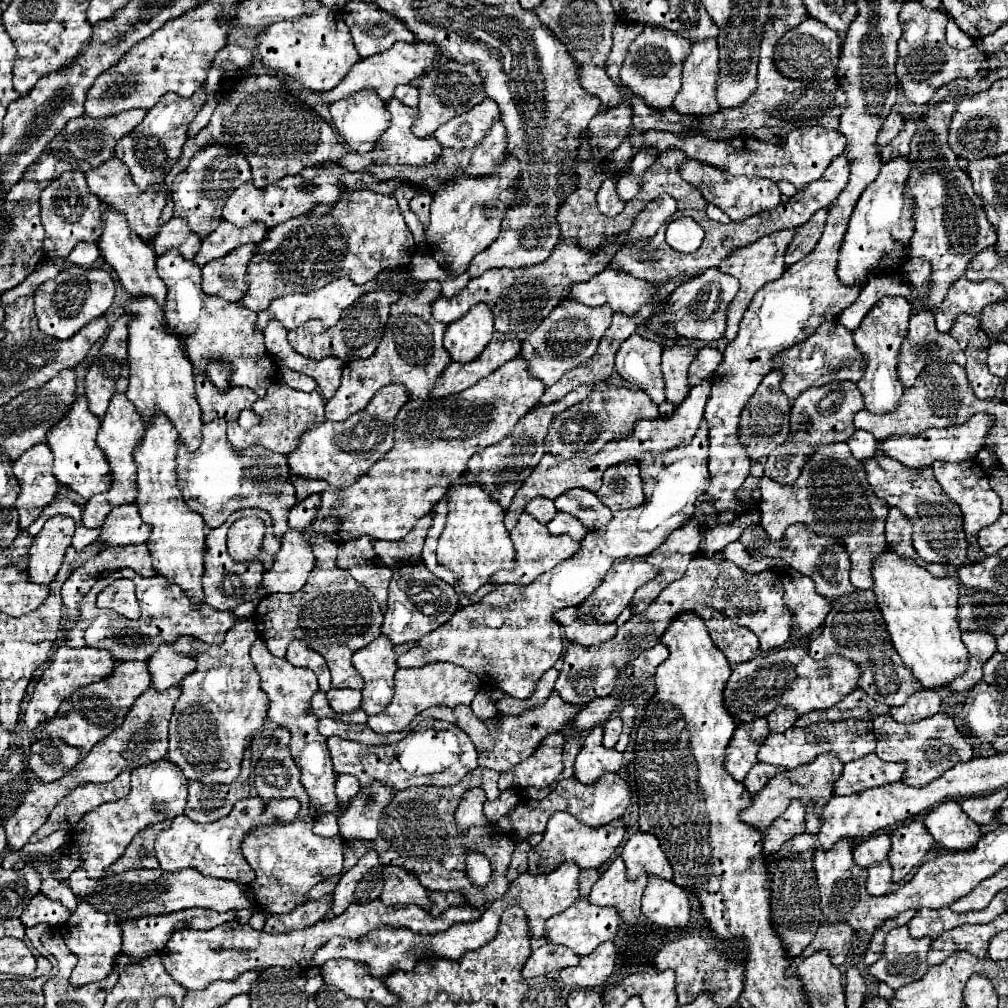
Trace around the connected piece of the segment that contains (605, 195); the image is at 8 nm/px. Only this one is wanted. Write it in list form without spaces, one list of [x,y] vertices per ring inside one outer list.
[[[606,179],[598,191],[598,209],[608,217],[616,217],[624,209],[624,201],[616,193],[616,183],[612,179]]]

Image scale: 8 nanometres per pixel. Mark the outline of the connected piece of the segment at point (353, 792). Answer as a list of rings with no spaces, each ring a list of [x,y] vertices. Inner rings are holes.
[[[338,775],[336,797],[338,797],[340,811],[350,805],[350,799],[354,799],[358,795],[358,791],[360,791],[360,783],[352,775]]]

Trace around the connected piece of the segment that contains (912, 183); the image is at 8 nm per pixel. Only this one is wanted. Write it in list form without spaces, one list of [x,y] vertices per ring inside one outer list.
[[[954,99],[930,107],[924,117],[918,119],[912,151],[910,151],[910,179],[906,189],[916,199],[914,213],[914,235],[910,239],[910,257],[920,257],[932,263],[932,285],[930,285],[930,305],[940,307],[950,283],[964,275],[966,263],[986,247],[998,241],[996,227],[988,223],[980,197],[974,193],[970,177],[958,165],[958,157],[948,145],[948,127],[954,113]]]

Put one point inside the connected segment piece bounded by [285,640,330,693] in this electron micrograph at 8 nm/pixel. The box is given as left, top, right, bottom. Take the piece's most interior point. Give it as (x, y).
(298, 653)

